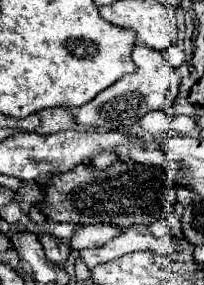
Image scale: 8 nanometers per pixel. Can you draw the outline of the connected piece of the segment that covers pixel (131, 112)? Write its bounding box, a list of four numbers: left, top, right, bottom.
[67,46,181,130]

